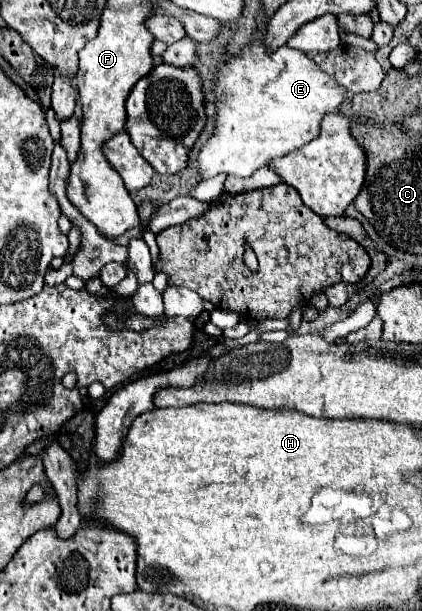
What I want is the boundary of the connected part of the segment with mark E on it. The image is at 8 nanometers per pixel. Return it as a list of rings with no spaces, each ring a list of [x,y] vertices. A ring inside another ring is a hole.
[[[260,41],[246,47],[240,57],[224,53],[214,93],[218,121],[212,139],[198,155],[202,179],[218,173],[250,177],[256,169],[316,139],[322,117],[340,113],[346,101],[346,89],[306,53],[288,45],[268,53]]]

